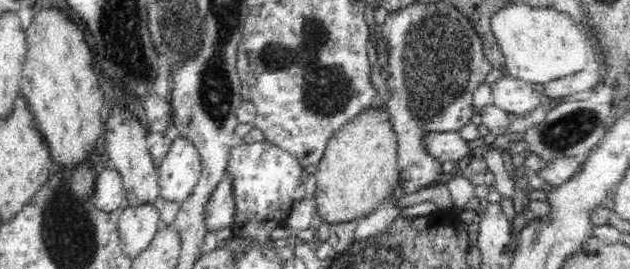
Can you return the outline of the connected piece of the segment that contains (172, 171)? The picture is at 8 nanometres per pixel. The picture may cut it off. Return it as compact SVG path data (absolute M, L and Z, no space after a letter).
M185 137L172 139L166 157L158 169L161 198L179 204L193 192L202 172L200 154Z

